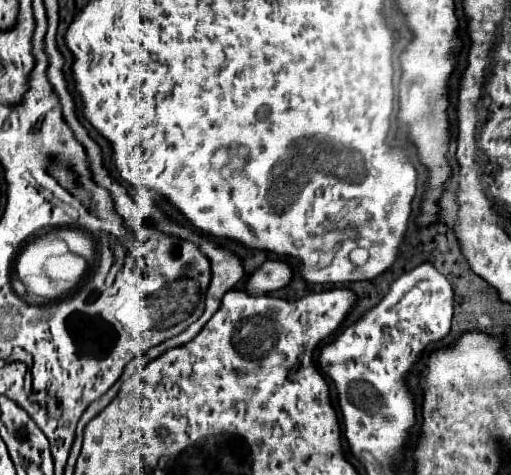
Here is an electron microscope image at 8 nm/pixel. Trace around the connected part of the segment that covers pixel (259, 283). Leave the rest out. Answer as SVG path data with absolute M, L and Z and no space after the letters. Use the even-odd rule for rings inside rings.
M268 260L248 278L248 282L244 284L244 290L252 296L268 294L286 286L290 282L290 276L292 276L292 270L286 262Z

